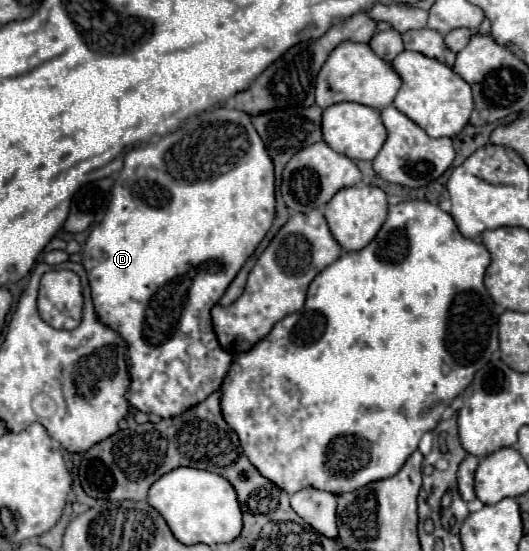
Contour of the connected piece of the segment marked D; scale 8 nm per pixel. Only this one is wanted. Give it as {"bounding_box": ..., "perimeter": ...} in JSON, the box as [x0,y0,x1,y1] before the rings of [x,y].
{"bounding_box":[82,103,276,417],"perimeter":[[[218,103],[214,113],[208,113],[204,117],[202,117],[202,113],[190,115],[188,119],[184,119],[180,123],[180,127],[176,131],[168,133],[164,139],[134,147],[124,155],[124,169],[120,171],[120,175],[116,179],[116,185],[112,191],[112,201],[108,205],[108,211],[106,211],[102,223],[92,229],[92,233],[86,241],[86,247],[82,251],[82,265],[88,271],[92,299],[94,299],[94,307],[96,307],[98,317],[128,341],[128,371],[132,377],[132,385],[130,385],[130,391],[126,397],[134,409],[144,411],[144,413],[154,413],[158,417],[174,417],[174,415],[180,415],[182,411],[198,405],[200,401],[204,401],[210,393],[214,393],[222,385],[222,381],[232,365],[232,355],[220,347],[220,343],[214,335],[212,321],[210,321],[210,309],[220,301],[226,287],[232,283],[232,279],[240,271],[240,267],[246,263],[246,259],[256,251],[258,243],[270,231],[274,217],[276,217],[274,163],[272,163],[270,155],[266,153],[264,143],[250,121],[250,115],[246,115],[244,111],[234,111],[234,109],[226,107],[224,103]]]}

